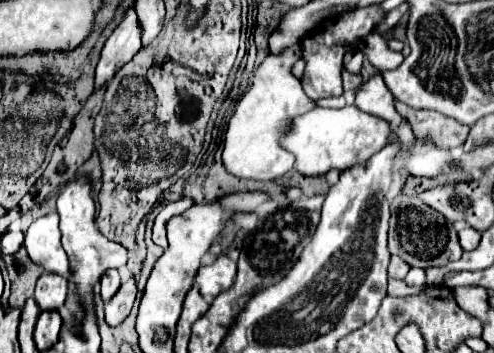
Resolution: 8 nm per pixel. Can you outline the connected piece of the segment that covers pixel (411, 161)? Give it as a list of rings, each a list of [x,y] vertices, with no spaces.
[[[415,140],[415,148],[413,152],[405,152],[401,146],[399,156],[395,158],[395,172],[399,168],[407,168],[407,172],[411,176],[441,176],[443,174],[443,166],[451,160],[451,152],[449,150],[439,150],[429,142],[421,142]]]

